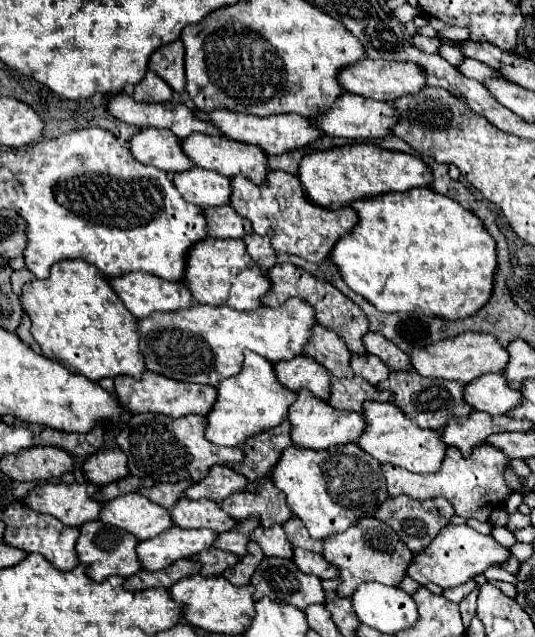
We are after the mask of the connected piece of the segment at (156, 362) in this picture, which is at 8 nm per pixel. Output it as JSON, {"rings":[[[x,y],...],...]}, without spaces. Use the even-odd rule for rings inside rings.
{"rings":[[[301,298],[287,300],[281,308],[265,306],[257,312],[237,312],[195,304],[189,312],[159,312],[157,316],[149,316],[149,320],[139,320],[139,350],[145,356],[147,370],[151,372],[181,382],[215,386],[241,372],[243,350],[257,352],[273,364],[301,356],[315,324],[315,308]]]}

